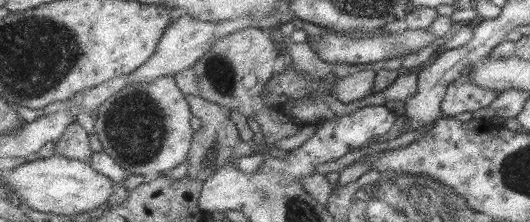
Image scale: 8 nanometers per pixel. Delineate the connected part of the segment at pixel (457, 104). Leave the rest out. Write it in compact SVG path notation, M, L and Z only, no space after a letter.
M463 76L450 85L446 100L442 103L442 114L452 118L464 112L472 114L475 110L484 110L500 94L498 90L477 86L471 82L469 76Z

